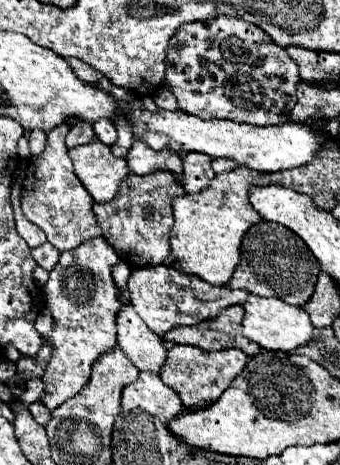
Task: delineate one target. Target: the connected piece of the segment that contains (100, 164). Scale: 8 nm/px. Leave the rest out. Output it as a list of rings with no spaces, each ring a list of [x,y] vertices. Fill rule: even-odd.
[[[96,140],[94,144],[72,148],[70,158],[74,162],[76,176],[98,204],[106,204],[108,200],[112,200],[122,180],[130,174],[128,162],[114,156],[110,146],[102,144],[100,140]]]

